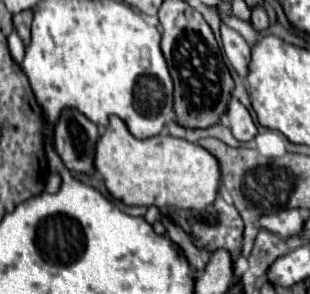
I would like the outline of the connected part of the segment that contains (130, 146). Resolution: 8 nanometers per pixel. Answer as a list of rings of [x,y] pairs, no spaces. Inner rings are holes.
[[[109,116],[109,126],[95,144],[93,166],[101,174],[109,194],[129,206],[135,204],[149,208],[155,204],[161,210],[183,208],[201,212],[215,202],[217,188],[221,184],[217,158],[199,144],[191,144],[167,134],[139,140],[117,116]]]

